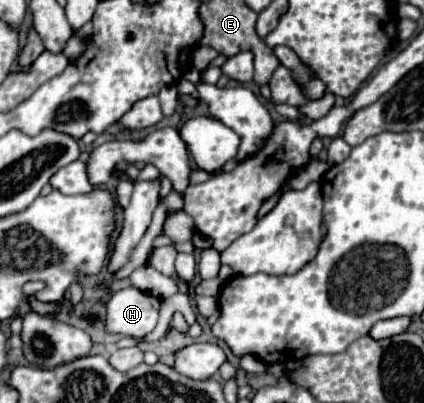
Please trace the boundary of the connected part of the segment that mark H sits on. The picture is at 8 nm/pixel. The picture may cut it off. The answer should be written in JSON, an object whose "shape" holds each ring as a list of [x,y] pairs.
{"shape":[[[134,286],[114,292],[106,304],[104,328],[110,334],[142,338],[156,328],[160,300]]]}

